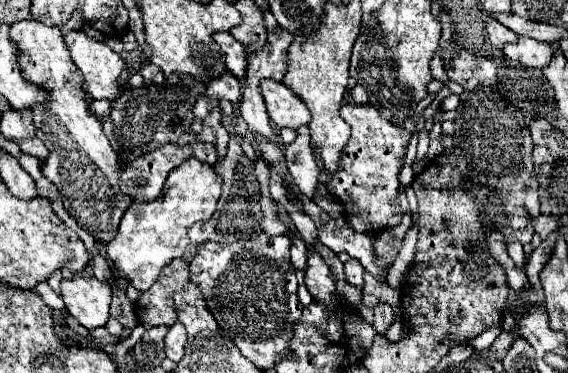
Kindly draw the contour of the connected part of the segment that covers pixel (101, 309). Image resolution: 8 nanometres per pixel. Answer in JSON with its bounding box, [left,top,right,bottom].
[61,275,111,329]

